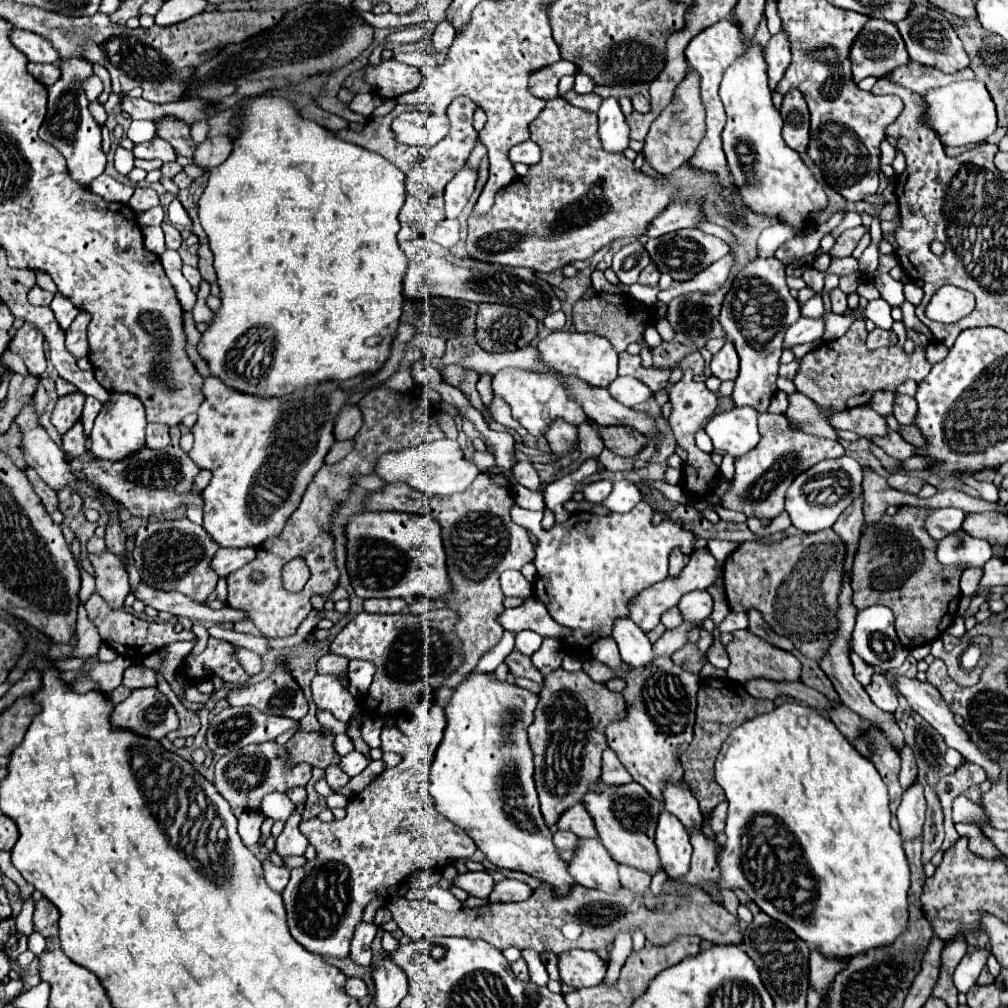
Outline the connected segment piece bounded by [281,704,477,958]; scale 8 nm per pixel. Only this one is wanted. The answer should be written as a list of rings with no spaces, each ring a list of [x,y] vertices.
[[[421,704],[417,712],[435,712],[435,716],[417,716],[421,718],[421,732],[417,732],[419,736],[413,736],[411,750],[403,754],[401,764],[379,774],[363,792],[349,800],[345,820],[321,822],[319,818],[311,818],[301,822],[299,826],[309,844],[315,846],[317,856],[315,860],[305,862],[301,868],[291,870],[291,880],[281,896],[285,902],[291,936],[309,952],[339,958],[347,956],[353,930],[361,922],[363,910],[371,900],[385,898],[389,886],[403,882],[409,874],[415,874],[421,868],[445,868],[459,858],[471,858],[477,850],[475,842],[467,836],[463,828],[455,826],[451,820],[443,818],[443,814],[435,810],[435,804],[431,802],[429,794],[431,762],[447,726],[443,708],[439,704]]]

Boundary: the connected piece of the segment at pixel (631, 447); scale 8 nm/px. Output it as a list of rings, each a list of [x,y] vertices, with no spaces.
[[[609,426],[599,430],[605,446],[619,456],[637,456],[647,446],[647,440],[643,434],[637,434],[635,430],[625,426]]]

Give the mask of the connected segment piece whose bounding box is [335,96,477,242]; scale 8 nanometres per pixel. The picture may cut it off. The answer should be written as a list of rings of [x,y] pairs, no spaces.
[[[459,96],[455,98],[449,108],[447,108],[447,116],[451,118],[451,132],[433,148],[419,148],[419,146],[405,146],[395,142],[393,132],[391,132],[391,122],[395,116],[399,116],[401,112],[405,112],[405,106],[395,106],[393,112],[389,112],[387,116],[373,116],[369,118],[369,122],[363,126],[361,132],[355,132],[351,128],[339,130],[335,132],[337,138],[359,144],[371,152],[381,154],[383,158],[387,158],[391,164],[395,164],[403,174],[405,174],[405,192],[407,192],[407,200],[399,212],[399,222],[401,222],[401,230],[397,232],[397,240],[411,240],[417,236],[425,236],[429,234],[433,224],[439,224],[445,218],[445,210],[441,208],[441,198],[443,198],[443,190],[449,184],[449,180],[457,174],[457,170],[467,162],[475,140],[477,140],[477,132],[473,130],[473,112],[475,112],[475,102]]]

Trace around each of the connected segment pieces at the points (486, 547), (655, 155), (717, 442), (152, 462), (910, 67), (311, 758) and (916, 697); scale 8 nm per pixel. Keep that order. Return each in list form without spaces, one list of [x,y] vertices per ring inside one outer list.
[[[479,474],[475,482],[461,494],[453,496],[425,496],[407,484],[387,484],[381,492],[373,492],[367,498],[369,510],[383,512],[417,512],[431,516],[441,524],[443,542],[447,550],[447,570],[453,580],[455,590],[451,596],[431,602],[435,608],[453,608],[459,612],[459,622],[455,632],[463,640],[465,664],[447,678],[447,688],[455,688],[477,664],[481,654],[491,650],[503,636],[503,628],[495,622],[503,612],[503,592],[499,586],[499,574],[503,570],[521,570],[527,562],[533,562],[535,548],[525,532],[517,526],[509,510],[513,506],[513,492],[507,488],[497,488],[487,474]]]
[[[689,72],[685,80],[677,86],[673,102],[651,124],[651,130],[643,142],[641,154],[657,174],[669,176],[673,170],[683,166],[693,156],[697,144],[703,138],[703,130],[705,130],[705,110],[699,96],[699,76]]]
[[[735,406],[727,412],[713,414],[705,432],[713,440],[715,450],[723,450],[739,458],[759,444],[757,416],[759,412],[751,410],[751,406]]]
[[[179,426],[171,428],[171,444],[163,448],[161,452],[143,448],[137,454],[129,456],[121,462],[109,462],[95,458],[85,466],[85,474],[89,480],[95,482],[95,486],[107,490],[109,496],[113,496],[117,502],[121,502],[133,516],[139,518],[153,518],[161,516],[167,510],[173,510],[177,506],[203,506],[203,500],[199,494],[191,494],[187,488],[191,488],[193,478],[199,474],[199,468],[189,458],[187,452],[179,446]]]
[[[909,62],[909,64],[895,68],[891,74],[885,74],[883,78],[923,96],[923,94],[927,94],[929,88],[941,88],[941,86],[951,84],[955,80],[965,80],[965,78],[969,78],[969,74],[971,74],[969,68],[955,72],[955,74],[945,74],[941,70],[923,66],[919,62]]]
[[[297,732],[285,746],[295,764],[307,762],[317,768],[327,768],[341,760],[341,756],[333,748],[333,734],[323,736],[321,732]]]
[[[897,676],[897,690],[907,698],[907,702],[909,702],[909,706],[917,712],[917,714],[921,714],[943,738],[945,738],[945,742],[947,742],[947,746],[949,748],[955,748],[957,752],[961,752],[963,754],[963,758],[967,758],[969,762],[975,762],[975,764],[979,764],[985,772],[987,772],[987,778],[991,780],[991,782],[997,782],[999,780],[999,776],[1001,776],[1001,770],[999,770],[999,762],[995,762],[995,760],[991,760],[991,758],[987,758],[987,754],[983,754],[973,742],[971,742],[971,738],[967,738],[967,732],[955,722],[955,718],[953,718],[953,712],[951,712],[951,708],[943,702],[943,698],[941,698],[941,694],[939,694],[939,690],[935,688],[935,686],[931,686],[929,682],[919,682],[917,678],[903,678],[903,676]]]

